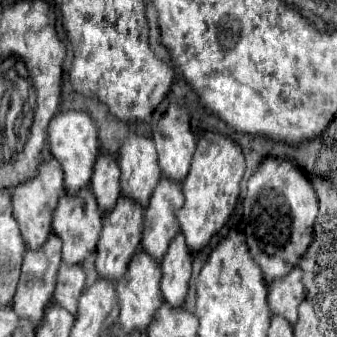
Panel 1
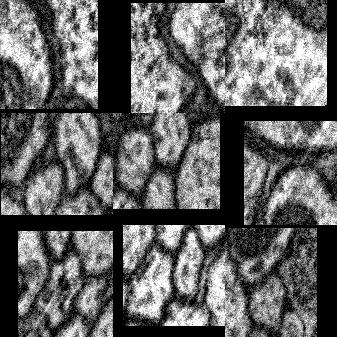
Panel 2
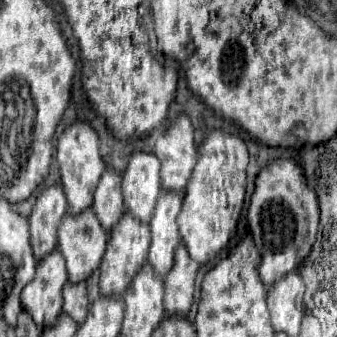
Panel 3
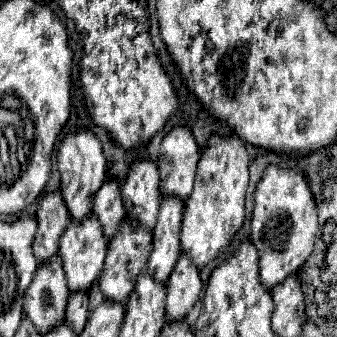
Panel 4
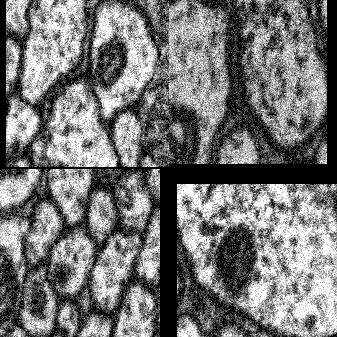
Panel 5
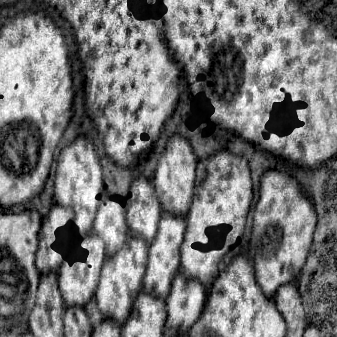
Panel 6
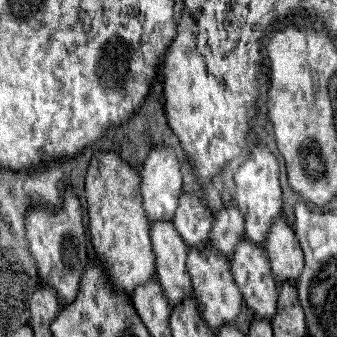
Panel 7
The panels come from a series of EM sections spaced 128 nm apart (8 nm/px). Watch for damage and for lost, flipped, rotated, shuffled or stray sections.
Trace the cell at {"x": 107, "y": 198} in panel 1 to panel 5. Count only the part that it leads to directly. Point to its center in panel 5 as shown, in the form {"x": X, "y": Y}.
{"x": 102, "y": 220}

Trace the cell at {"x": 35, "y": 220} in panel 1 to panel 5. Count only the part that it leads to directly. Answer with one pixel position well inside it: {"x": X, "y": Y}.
{"x": 48, "y": 224}

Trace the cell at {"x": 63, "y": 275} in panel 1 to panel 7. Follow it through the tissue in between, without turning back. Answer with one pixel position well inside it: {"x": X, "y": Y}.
{"x": 260, "y": 336}

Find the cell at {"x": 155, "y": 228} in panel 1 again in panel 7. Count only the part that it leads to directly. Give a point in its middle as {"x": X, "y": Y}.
{"x": 170, "y": 253}

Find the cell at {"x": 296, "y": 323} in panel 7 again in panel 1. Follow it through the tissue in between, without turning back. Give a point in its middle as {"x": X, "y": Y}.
{"x": 39, "y": 274}

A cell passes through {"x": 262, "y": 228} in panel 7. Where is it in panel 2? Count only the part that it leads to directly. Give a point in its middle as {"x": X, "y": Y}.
{"x": 78, "y": 141}

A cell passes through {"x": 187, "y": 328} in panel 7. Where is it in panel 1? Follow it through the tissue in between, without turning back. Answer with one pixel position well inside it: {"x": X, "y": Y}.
{"x": 138, "y": 293}

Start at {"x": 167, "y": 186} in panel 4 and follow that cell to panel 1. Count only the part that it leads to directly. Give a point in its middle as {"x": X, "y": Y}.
{"x": 173, "y": 137}

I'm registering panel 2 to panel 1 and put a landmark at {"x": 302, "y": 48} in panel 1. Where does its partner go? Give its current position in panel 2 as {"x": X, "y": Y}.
{"x": 291, "y": 41}

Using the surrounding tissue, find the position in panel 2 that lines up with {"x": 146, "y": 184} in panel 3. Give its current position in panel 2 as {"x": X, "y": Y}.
{"x": 141, "y": 167}

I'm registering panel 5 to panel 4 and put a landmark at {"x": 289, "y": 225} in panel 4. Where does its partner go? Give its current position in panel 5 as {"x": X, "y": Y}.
{"x": 126, "y": 54}

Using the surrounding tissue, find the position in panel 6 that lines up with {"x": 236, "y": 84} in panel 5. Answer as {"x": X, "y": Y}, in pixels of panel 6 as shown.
{"x": 78, "y": 89}

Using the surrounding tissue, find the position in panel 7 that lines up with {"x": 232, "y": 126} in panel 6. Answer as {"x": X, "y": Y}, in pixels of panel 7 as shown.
{"x": 104, "y": 126}

